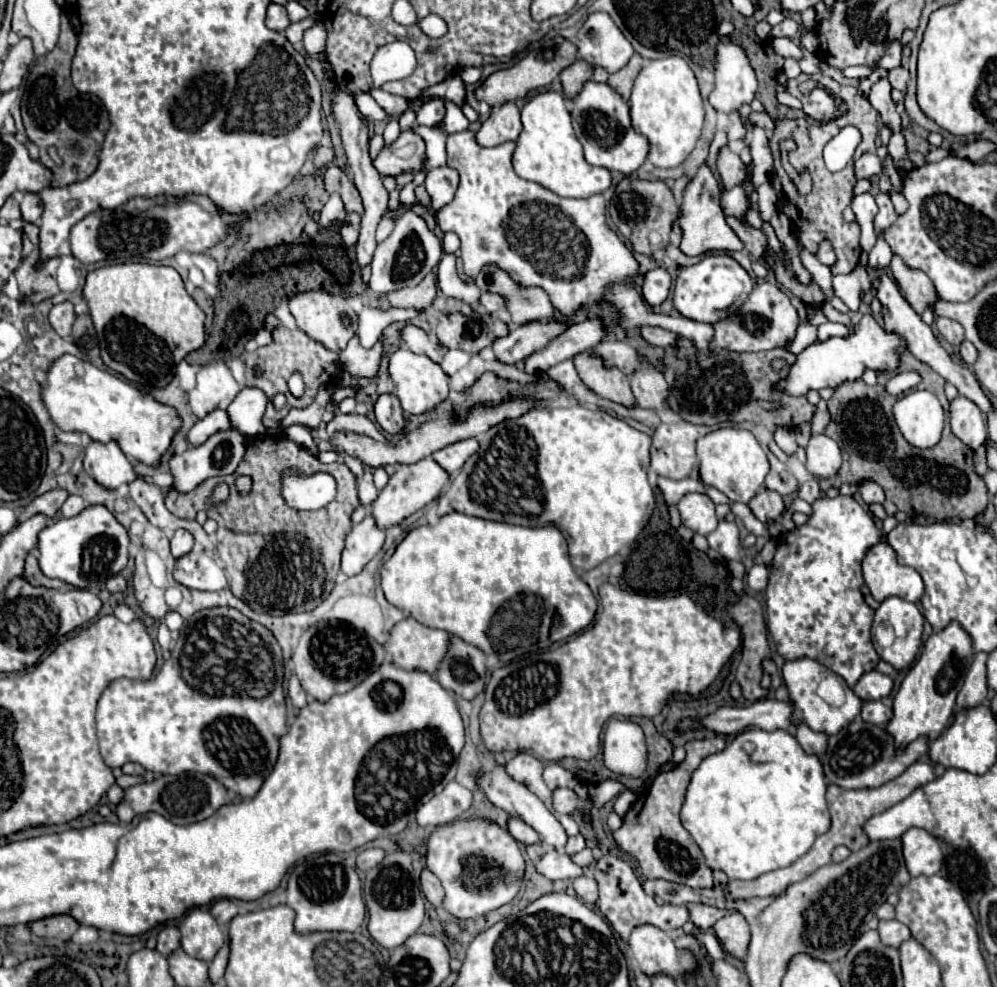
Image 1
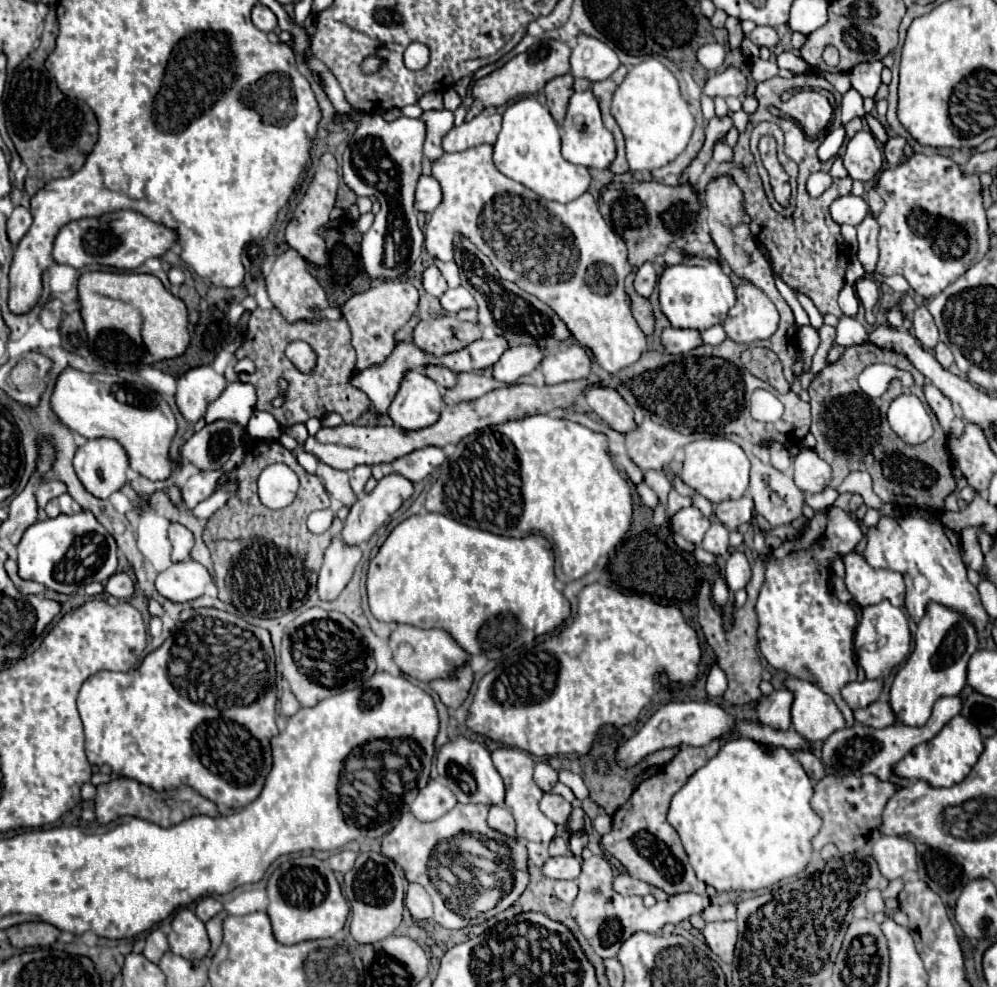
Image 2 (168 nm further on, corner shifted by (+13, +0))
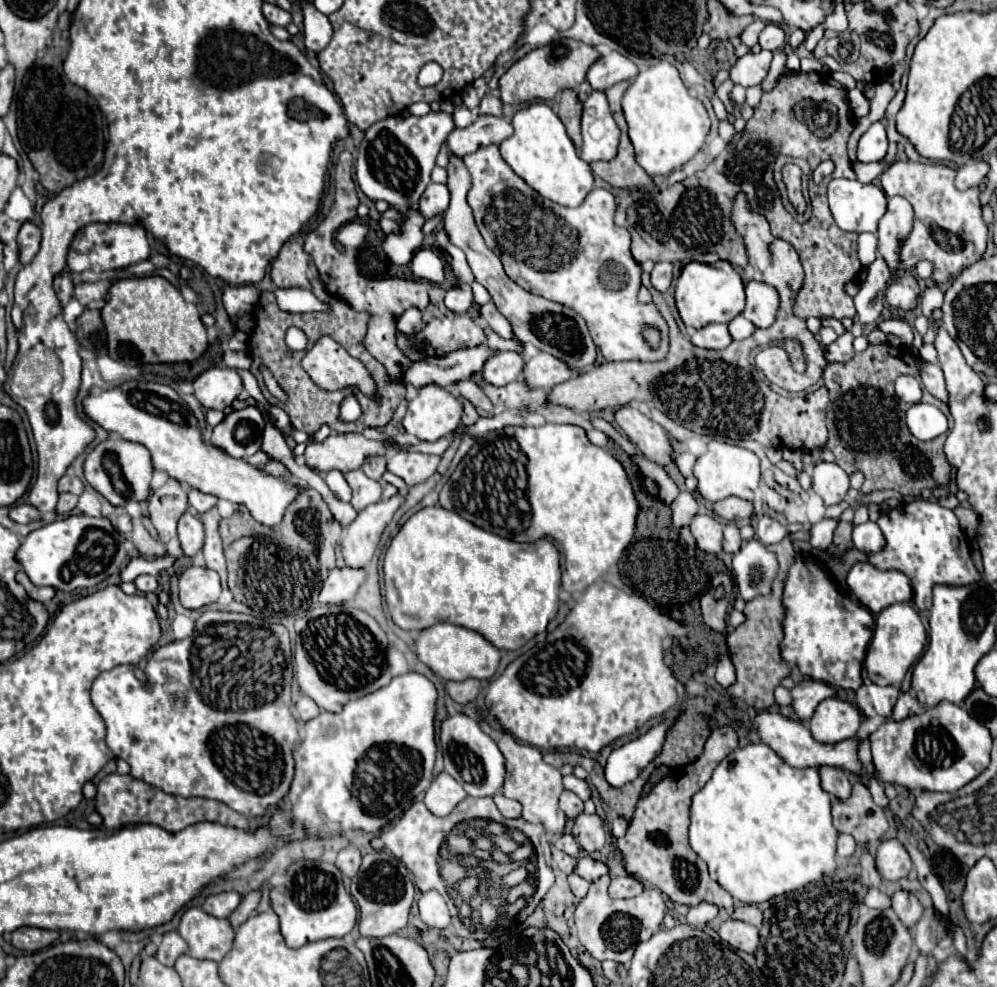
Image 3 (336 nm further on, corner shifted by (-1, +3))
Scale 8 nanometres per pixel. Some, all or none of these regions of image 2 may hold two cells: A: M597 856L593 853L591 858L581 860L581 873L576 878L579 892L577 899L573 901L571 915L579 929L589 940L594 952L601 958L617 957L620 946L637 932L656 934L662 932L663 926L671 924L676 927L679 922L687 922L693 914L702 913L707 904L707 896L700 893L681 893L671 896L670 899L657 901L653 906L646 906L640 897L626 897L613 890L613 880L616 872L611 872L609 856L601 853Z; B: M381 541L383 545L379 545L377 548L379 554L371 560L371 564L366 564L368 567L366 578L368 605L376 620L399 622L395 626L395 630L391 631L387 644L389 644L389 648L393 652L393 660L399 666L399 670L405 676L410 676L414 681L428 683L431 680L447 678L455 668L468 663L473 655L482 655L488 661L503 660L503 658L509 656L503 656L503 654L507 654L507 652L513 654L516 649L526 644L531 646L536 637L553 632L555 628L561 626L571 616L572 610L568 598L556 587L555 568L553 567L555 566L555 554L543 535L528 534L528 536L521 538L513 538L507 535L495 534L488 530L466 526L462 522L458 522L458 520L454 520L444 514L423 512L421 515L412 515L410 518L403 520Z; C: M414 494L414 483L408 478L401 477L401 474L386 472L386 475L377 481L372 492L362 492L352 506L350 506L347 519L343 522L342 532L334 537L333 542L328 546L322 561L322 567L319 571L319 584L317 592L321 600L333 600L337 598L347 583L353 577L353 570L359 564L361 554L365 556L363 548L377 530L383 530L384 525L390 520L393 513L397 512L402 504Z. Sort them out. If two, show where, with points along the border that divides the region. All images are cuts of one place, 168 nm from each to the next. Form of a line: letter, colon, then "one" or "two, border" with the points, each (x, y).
A: one
B: two, border (399, 624), (410, 623), (416, 627), (430, 628), (435, 626), (444, 629), (471, 656)
C: two, border (339, 535), (346, 544), (359, 544), (362, 546)

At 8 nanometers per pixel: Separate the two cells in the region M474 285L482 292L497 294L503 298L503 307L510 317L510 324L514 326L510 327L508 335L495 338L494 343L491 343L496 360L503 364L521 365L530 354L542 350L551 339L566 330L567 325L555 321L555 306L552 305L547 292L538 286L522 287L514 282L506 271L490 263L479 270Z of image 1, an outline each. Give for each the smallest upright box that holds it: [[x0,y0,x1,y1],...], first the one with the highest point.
[[474,265,555,326],[491,321,566,365]]

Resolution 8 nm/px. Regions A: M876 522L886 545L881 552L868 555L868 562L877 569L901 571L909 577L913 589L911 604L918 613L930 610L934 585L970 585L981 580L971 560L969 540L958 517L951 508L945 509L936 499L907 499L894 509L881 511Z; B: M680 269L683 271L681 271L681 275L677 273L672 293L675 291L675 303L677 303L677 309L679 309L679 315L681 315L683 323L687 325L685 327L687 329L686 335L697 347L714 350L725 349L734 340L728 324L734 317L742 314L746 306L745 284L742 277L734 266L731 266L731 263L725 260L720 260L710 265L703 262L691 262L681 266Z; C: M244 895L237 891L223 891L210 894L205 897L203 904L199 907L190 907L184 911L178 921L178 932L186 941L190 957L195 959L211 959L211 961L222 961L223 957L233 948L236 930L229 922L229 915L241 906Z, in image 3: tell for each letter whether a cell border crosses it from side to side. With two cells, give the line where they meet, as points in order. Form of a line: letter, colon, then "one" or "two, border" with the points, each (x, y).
A: one
B: two, border (727, 324), (711, 322), (698, 328), (692, 327), (687, 329)
C: two, border (200, 909), (202, 908), (209, 914), (217, 917), (228, 918)

